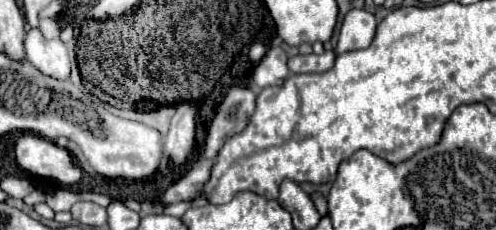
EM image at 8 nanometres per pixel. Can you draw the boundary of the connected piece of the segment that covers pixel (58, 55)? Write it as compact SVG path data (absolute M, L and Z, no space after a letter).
M36 27L32 29L32 33L28 33L28 39L24 43L26 43L26 57L38 71L54 79L68 79L70 75L68 49L60 39L46 41Z

